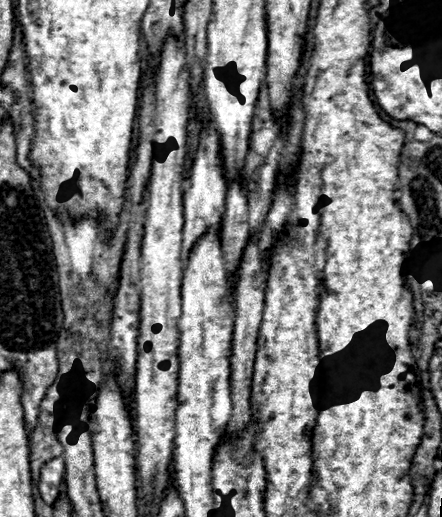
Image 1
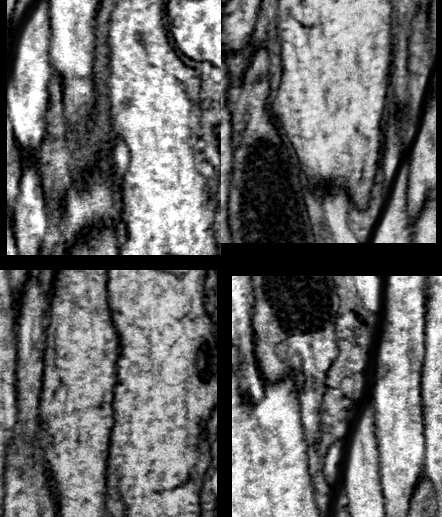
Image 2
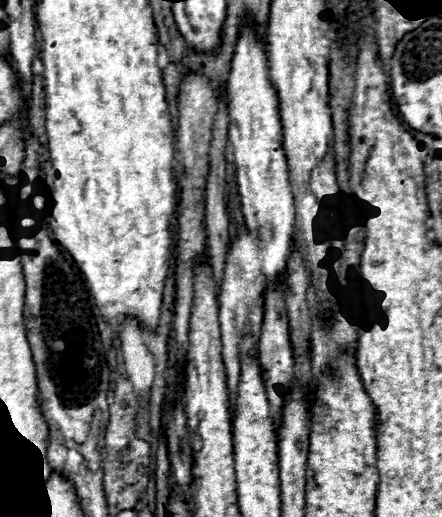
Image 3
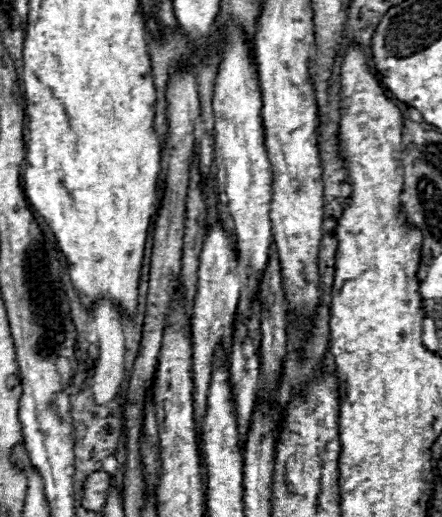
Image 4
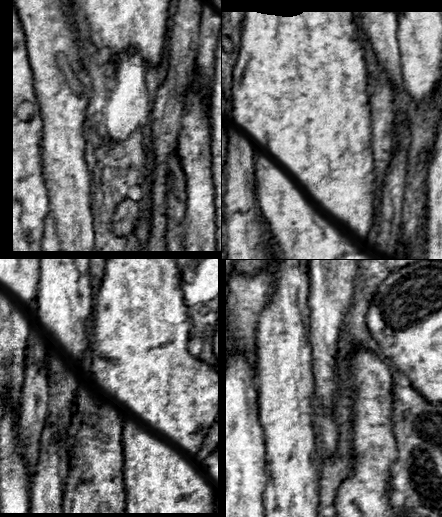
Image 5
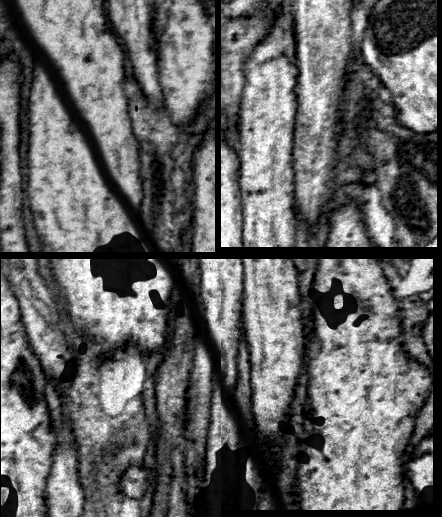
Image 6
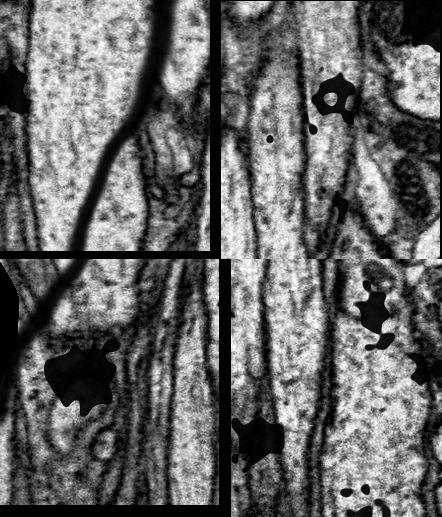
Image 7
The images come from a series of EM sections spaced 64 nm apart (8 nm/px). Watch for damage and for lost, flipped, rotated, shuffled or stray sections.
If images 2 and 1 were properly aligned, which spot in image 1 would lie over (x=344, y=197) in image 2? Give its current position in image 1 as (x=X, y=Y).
(x=90, y=253)

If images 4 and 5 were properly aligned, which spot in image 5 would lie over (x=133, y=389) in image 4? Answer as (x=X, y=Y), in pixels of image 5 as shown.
(x=154, y=114)

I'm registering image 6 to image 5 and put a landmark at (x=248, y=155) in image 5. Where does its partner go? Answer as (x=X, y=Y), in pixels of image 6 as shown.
(x=22, y=142)

